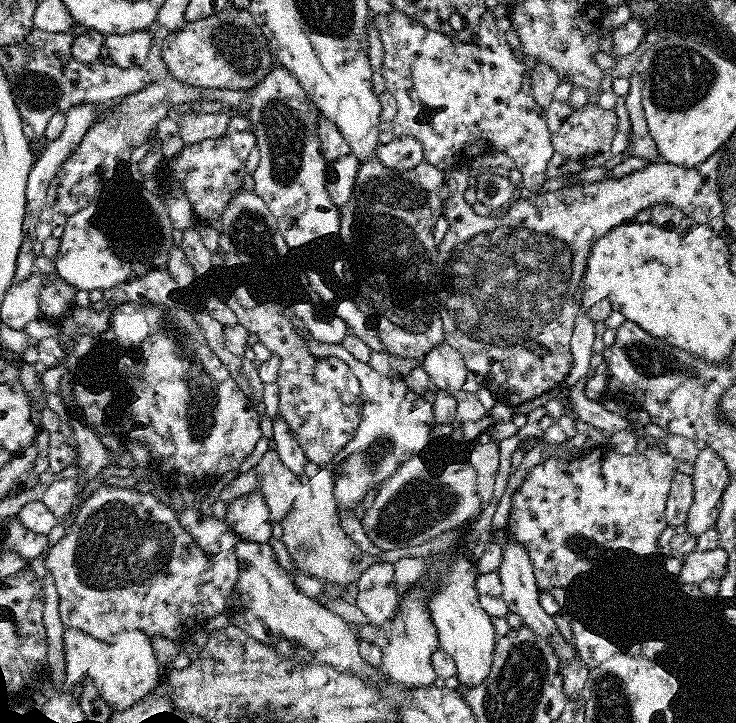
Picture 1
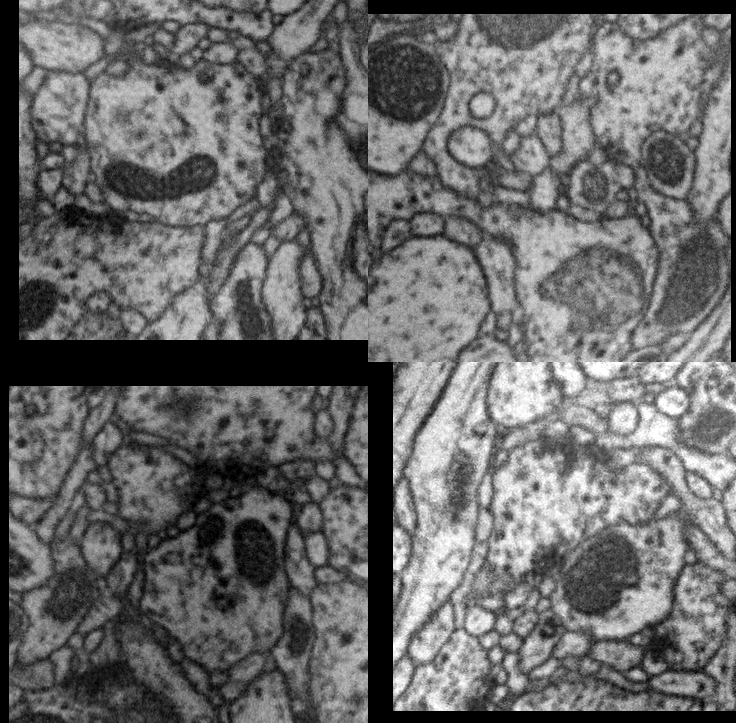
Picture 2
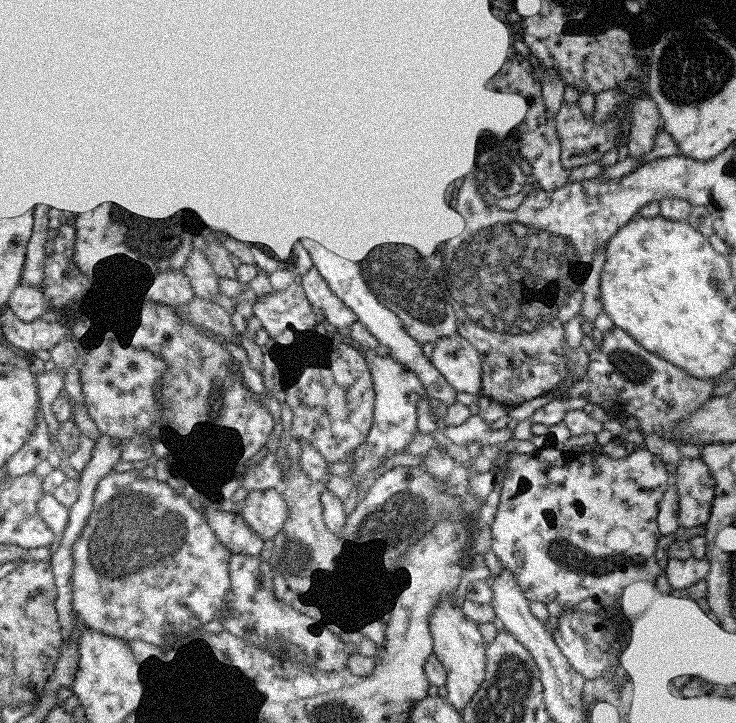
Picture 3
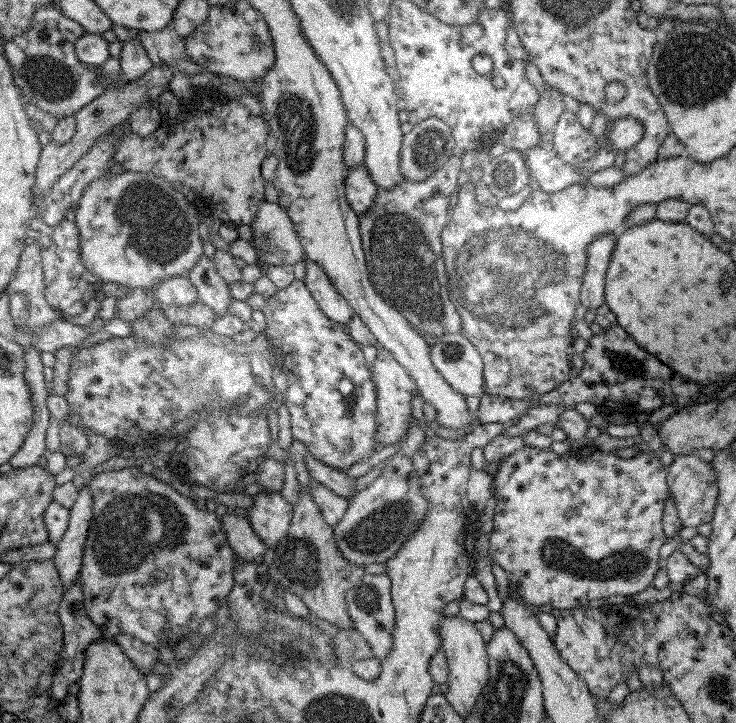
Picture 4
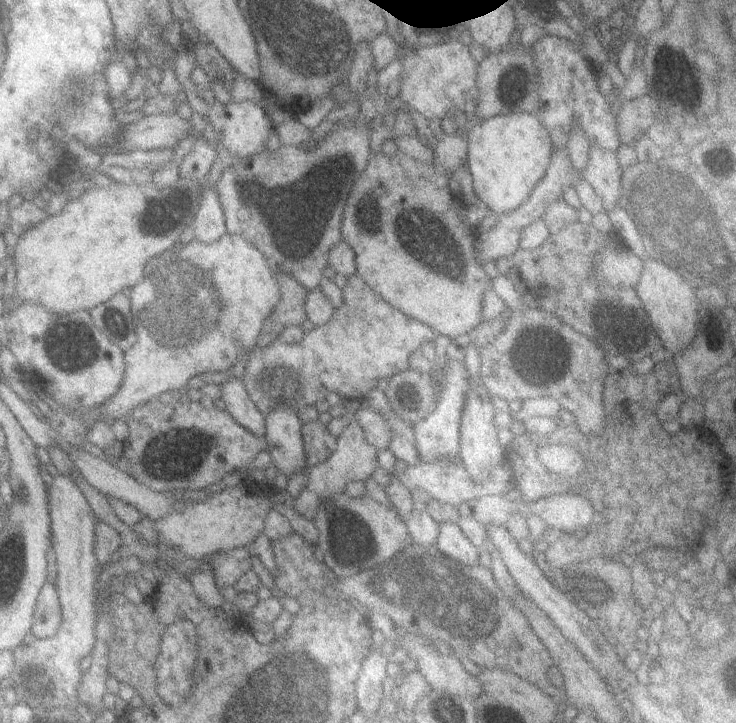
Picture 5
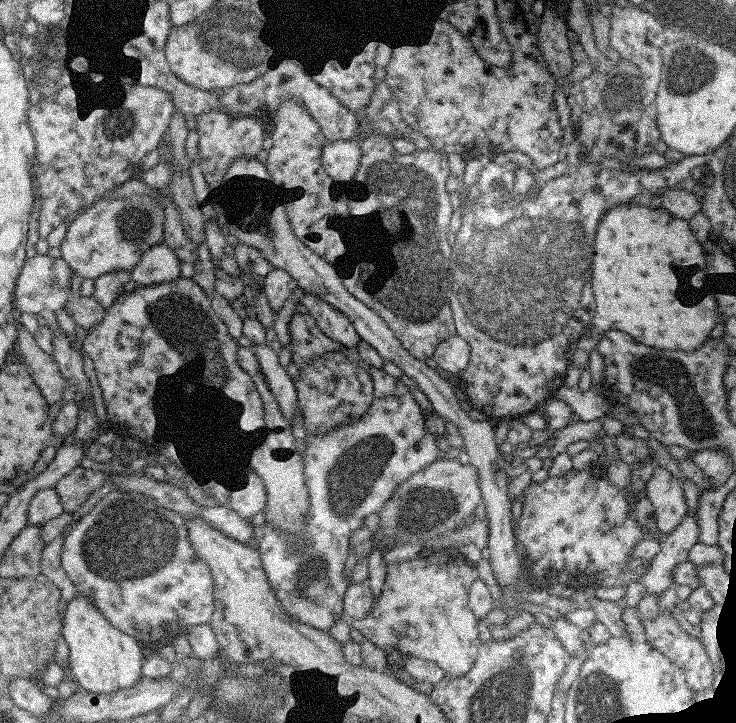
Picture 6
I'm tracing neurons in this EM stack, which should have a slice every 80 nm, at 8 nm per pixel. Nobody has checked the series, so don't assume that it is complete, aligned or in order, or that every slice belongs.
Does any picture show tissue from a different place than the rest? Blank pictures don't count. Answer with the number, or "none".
5

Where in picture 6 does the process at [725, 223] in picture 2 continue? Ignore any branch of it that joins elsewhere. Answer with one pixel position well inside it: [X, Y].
[341, 158]

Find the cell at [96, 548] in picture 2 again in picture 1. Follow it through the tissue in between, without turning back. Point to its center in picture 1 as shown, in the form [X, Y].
[248, 515]

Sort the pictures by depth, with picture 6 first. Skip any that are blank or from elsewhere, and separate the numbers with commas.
6, 1, 3, 4, 2

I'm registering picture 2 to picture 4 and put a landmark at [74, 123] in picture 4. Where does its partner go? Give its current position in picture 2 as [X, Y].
[685, 472]

